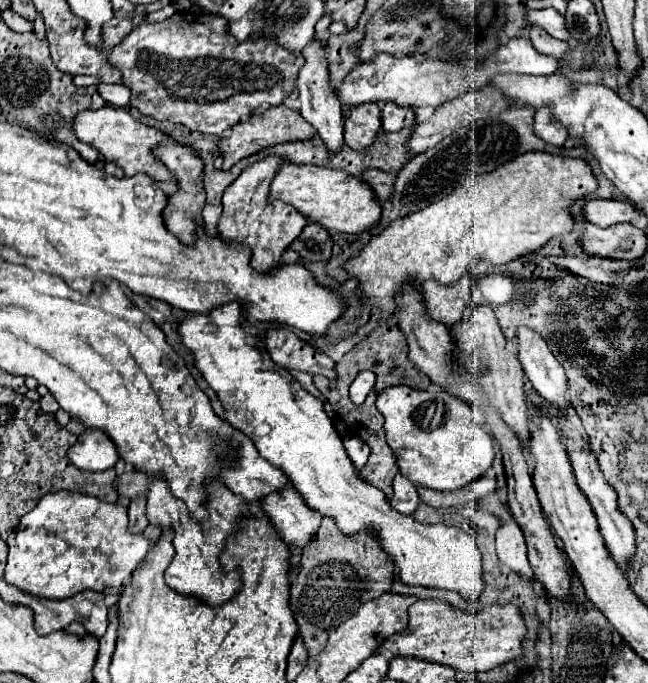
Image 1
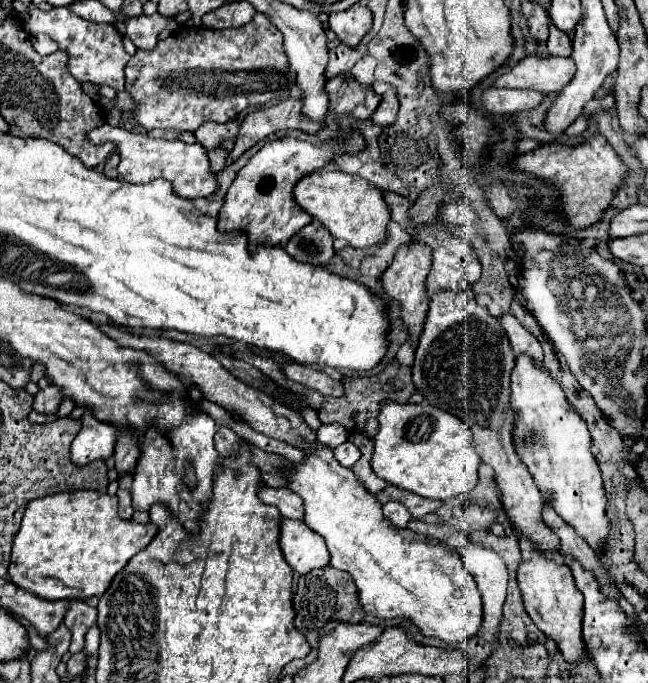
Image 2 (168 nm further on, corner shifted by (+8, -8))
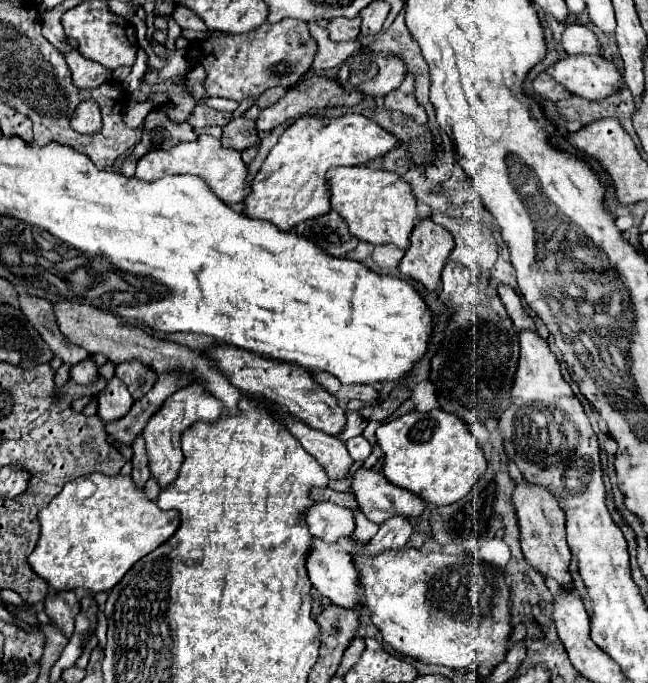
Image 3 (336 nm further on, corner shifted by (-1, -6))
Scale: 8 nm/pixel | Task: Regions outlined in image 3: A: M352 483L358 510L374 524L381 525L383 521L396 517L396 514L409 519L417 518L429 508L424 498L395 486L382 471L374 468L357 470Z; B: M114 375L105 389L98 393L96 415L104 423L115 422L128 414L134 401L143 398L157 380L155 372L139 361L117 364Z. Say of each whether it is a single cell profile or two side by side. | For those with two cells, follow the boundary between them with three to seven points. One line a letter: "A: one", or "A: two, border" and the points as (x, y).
A: one
B: two, border (114, 377), (116, 376), (125, 384), (134, 400)

